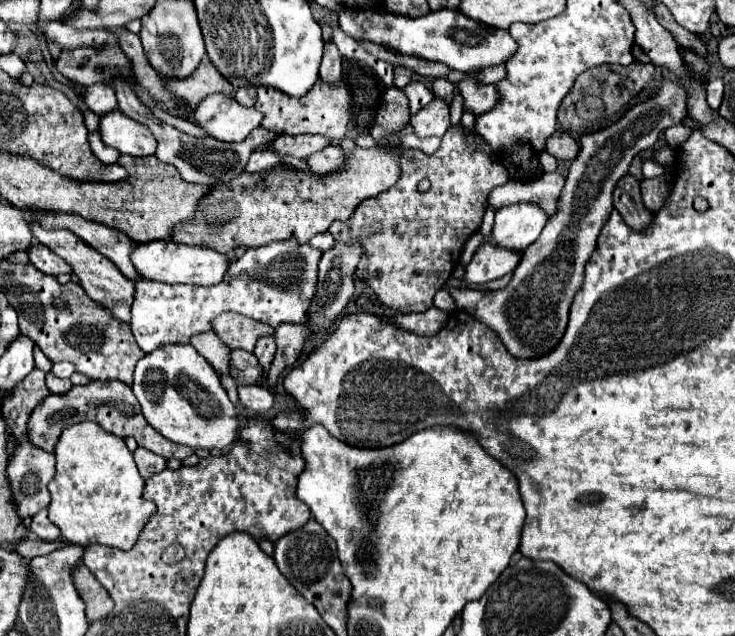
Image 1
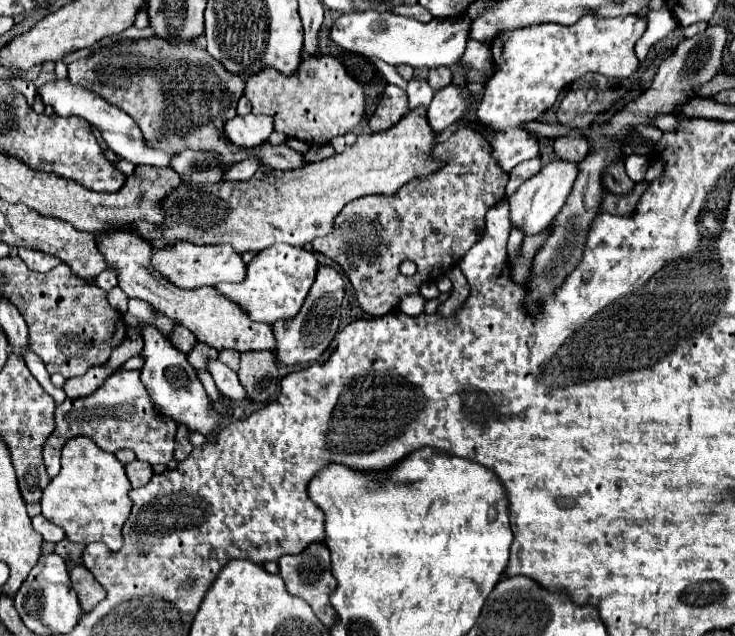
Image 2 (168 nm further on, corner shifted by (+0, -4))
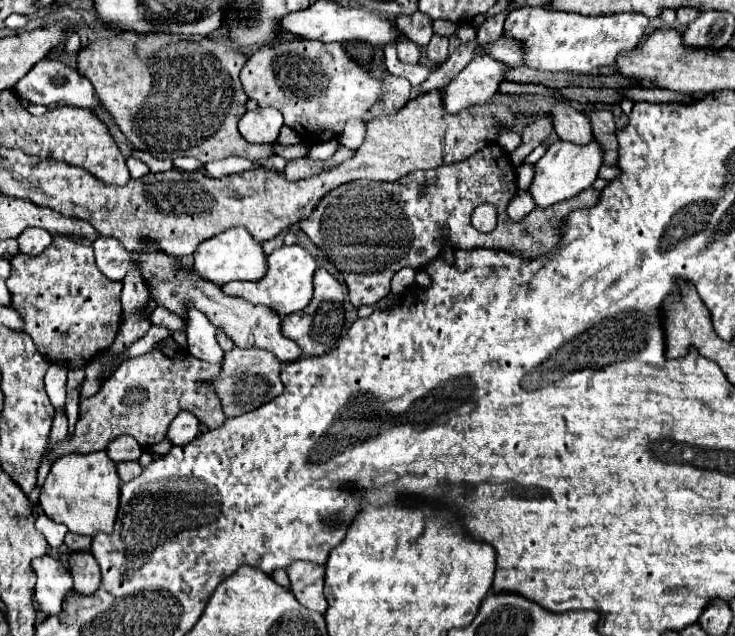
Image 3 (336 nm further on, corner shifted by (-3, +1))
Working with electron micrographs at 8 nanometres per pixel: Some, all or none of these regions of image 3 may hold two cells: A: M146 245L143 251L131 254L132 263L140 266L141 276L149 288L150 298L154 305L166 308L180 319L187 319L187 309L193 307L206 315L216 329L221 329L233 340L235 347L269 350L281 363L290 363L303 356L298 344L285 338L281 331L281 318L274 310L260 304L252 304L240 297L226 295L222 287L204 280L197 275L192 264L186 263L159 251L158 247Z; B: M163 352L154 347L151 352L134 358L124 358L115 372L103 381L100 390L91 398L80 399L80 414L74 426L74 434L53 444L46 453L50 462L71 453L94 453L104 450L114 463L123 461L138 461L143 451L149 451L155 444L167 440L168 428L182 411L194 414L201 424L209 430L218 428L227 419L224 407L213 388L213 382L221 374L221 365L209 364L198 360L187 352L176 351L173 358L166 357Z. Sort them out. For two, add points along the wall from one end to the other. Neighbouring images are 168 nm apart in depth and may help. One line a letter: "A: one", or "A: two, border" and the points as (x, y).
A: one
B: two, border (105, 450), (118, 435), (124, 434), (130, 435), (143, 450)

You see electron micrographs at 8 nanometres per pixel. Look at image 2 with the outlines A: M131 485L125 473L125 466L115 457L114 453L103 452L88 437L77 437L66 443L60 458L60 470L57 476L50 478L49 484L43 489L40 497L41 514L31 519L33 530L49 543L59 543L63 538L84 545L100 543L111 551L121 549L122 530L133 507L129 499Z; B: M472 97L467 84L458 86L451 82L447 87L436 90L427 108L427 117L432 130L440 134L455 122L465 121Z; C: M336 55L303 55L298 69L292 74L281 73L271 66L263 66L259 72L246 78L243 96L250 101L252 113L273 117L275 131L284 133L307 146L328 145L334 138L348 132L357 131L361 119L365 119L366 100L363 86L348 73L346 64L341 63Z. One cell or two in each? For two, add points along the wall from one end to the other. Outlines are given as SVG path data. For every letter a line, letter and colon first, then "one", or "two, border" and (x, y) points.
A: two, border (41, 513), (52, 523), (56, 524), (66, 537)
B: one
C: one

